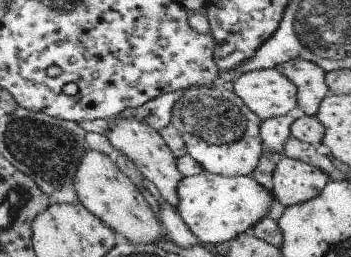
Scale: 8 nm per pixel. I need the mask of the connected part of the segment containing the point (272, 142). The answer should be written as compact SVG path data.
M294 109L286 115L261 120L260 137L262 137L264 151L283 155L284 143L291 136L290 125L302 115L304 113L300 109Z

